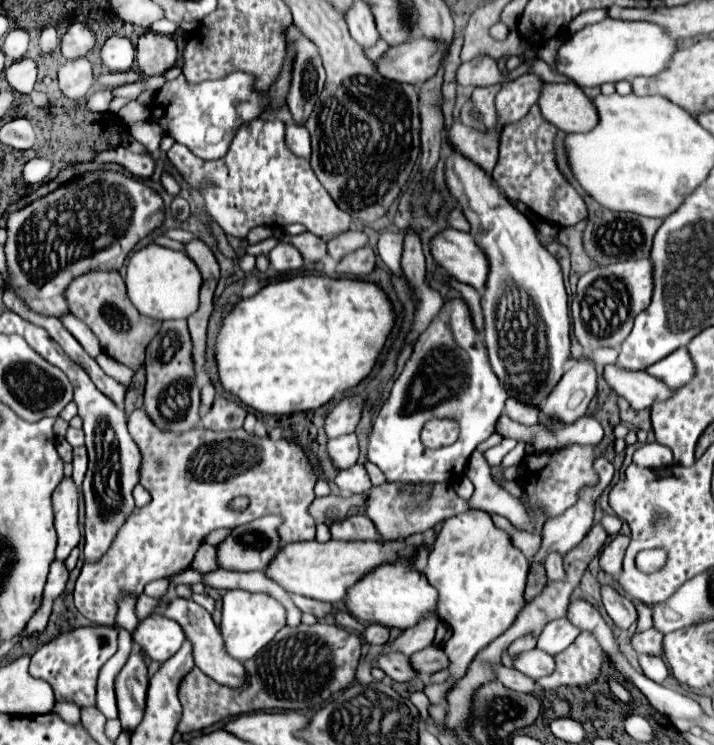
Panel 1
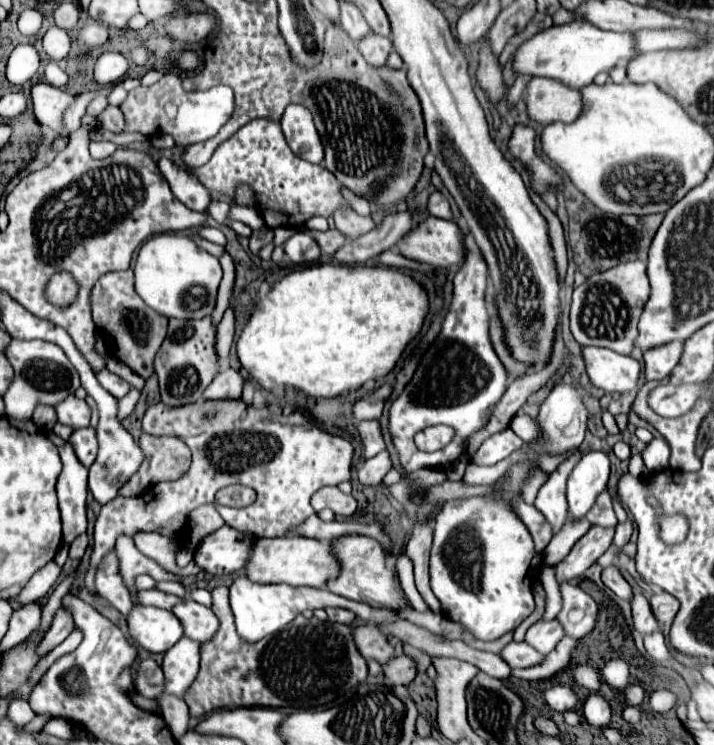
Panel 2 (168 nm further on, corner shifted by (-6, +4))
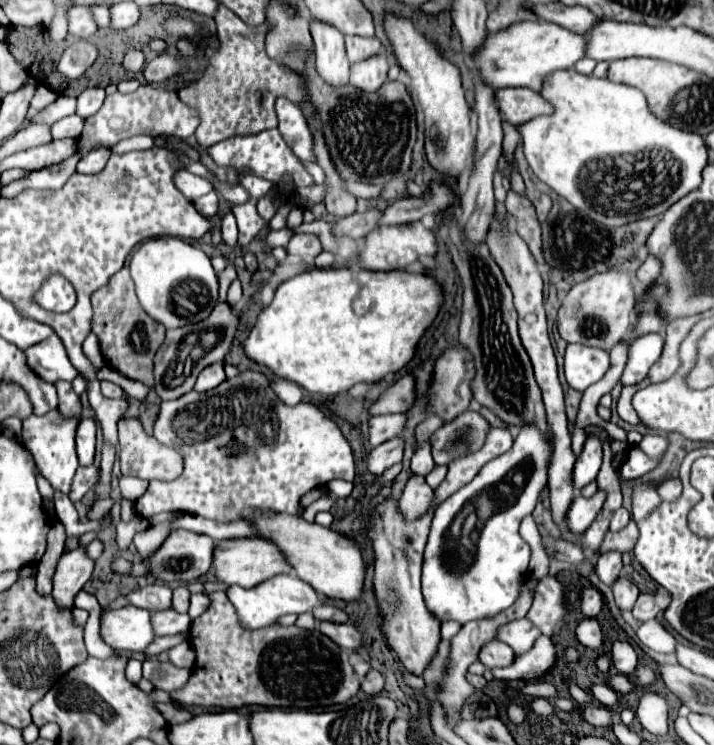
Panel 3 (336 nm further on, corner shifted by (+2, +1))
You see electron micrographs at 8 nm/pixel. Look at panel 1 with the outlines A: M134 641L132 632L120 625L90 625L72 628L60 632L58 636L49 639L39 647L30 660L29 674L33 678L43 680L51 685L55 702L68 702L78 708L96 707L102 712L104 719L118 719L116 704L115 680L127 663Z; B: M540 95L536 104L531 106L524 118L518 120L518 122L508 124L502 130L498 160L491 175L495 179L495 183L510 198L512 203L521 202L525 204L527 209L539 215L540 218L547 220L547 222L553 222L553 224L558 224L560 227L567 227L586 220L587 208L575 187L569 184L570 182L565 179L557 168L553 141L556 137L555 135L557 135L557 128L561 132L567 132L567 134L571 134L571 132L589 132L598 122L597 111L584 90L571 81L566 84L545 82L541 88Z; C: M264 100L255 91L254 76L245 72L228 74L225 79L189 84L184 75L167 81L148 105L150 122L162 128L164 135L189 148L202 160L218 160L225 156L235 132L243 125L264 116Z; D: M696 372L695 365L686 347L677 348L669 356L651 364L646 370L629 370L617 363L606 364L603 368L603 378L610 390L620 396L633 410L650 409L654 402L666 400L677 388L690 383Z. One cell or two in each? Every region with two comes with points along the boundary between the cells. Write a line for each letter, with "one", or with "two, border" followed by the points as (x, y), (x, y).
A: two, border (113, 627), (117, 633), (117, 648), (98, 673), (95, 685), (96, 706)
B: two, border (536, 102), (540, 114), (556, 128)
C: one
D: two, border (645, 371), (659, 379), (672, 390)

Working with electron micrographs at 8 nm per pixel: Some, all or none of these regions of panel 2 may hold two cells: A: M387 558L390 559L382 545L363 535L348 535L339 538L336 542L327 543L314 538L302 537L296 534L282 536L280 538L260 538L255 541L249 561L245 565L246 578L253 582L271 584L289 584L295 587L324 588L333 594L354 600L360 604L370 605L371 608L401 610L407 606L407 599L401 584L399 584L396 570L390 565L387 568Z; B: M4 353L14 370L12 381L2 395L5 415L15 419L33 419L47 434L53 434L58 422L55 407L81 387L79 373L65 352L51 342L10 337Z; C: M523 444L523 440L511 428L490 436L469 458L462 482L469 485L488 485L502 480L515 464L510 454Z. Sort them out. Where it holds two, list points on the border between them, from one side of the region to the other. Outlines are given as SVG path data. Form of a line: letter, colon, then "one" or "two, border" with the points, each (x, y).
A: two, border (332, 543), (333, 553), (340, 566), (340, 570), (338, 576), (332, 579), (326, 586)
B: two, border (54, 407), (40, 404), (32, 413), (32, 418)
C: two, border (509, 456), (488, 466), (469, 462)

